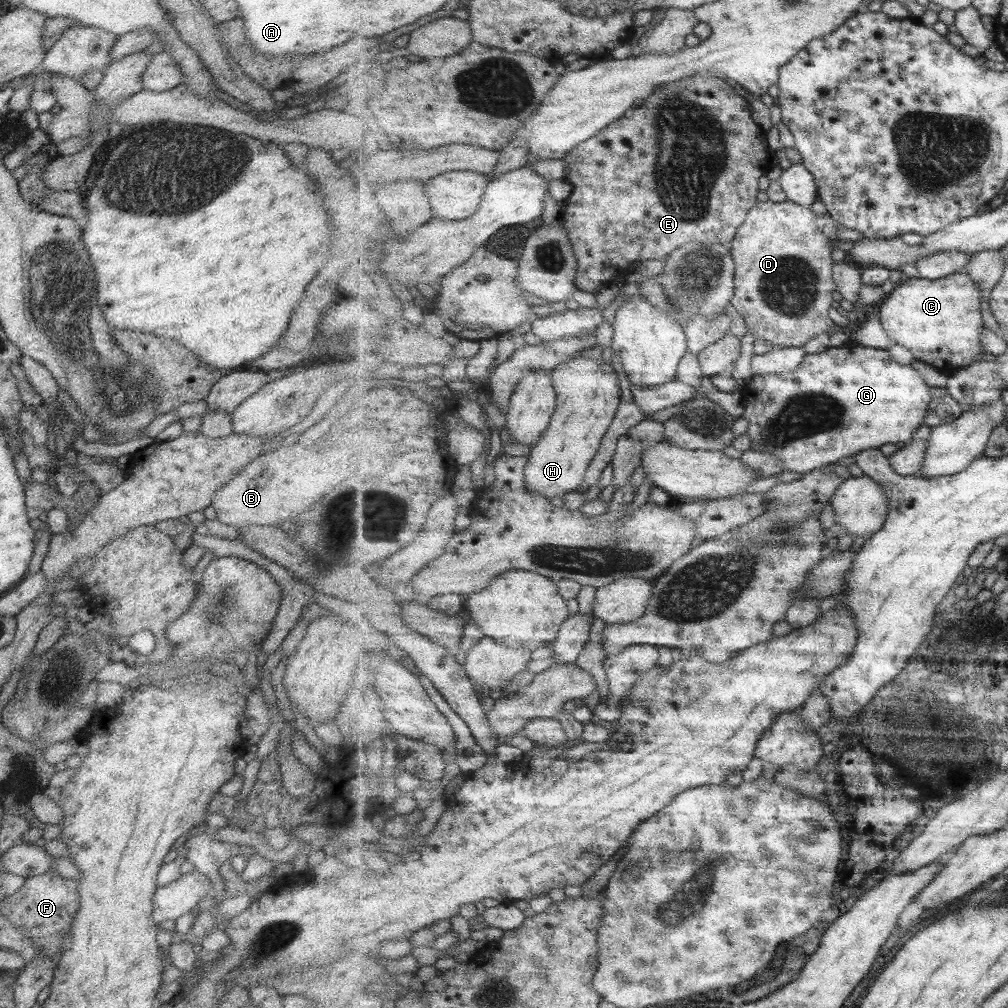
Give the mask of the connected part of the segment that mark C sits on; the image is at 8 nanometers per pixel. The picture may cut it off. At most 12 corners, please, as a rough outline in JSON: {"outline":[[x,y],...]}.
{"outline":[[904,279],[879,309],[938,370],[984,361],[982,287]]}

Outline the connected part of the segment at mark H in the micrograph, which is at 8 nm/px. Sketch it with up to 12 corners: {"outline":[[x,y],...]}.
{"outline":[[604,360],[554,374],[559,405],[527,466],[531,492],[583,490],[622,400]]}

